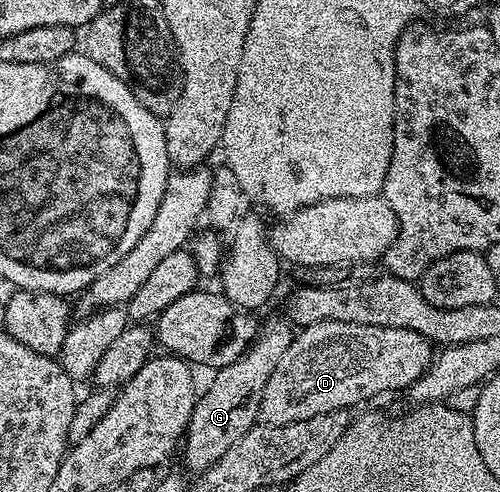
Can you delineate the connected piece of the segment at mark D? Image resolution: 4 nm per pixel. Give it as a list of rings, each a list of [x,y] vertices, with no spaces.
[[[348,325],[341,330],[339,337],[330,337],[313,349],[306,337],[295,336],[284,351],[280,363],[276,363],[276,371],[272,371],[272,379],[264,387],[264,395],[260,399],[258,421],[264,425],[286,425],[289,421],[312,419],[321,413],[337,409],[353,410],[361,401],[370,401],[381,393],[394,393],[397,389],[409,390],[411,385],[426,373],[427,364],[434,360],[436,353],[432,342],[416,330],[400,327]]]

